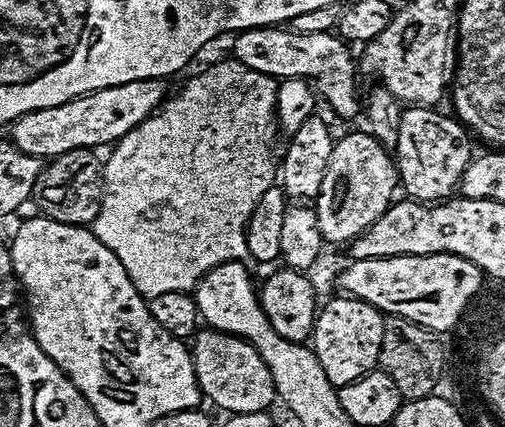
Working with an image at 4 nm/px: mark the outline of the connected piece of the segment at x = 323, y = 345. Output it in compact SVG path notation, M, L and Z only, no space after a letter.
M337 296L332 298L323 309L321 306L317 310L314 318L312 348L316 359L320 359L320 367L324 367L324 375L328 375L333 385L341 387L360 379L377 366L384 314L375 305L369 305L358 297Z

